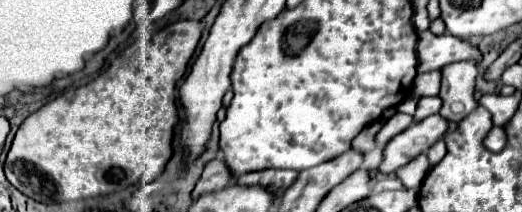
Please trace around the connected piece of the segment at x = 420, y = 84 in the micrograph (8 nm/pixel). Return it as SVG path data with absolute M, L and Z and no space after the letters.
M427 71L427 73L419 73L415 77L413 93L417 97L423 97L423 95L439 95L439 87L441 87L441 73L439 71Z

